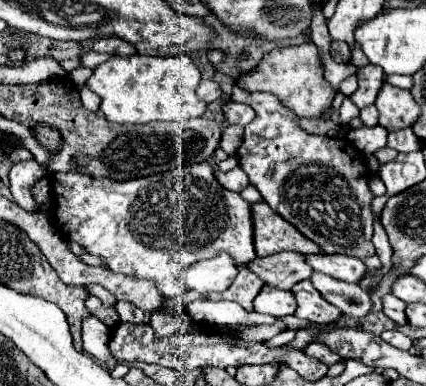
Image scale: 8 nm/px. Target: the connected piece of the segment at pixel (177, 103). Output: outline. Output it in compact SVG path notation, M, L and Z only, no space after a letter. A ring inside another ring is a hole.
M187 54L179 56L111 56L107 62L99 64L91 78L87 80L87 88L101 98L99 110L109 118L109 122L117 124L147 124L155 120L189 120L203 116L205 102L197 98L195 88L201 82L201 72L193 64Z

